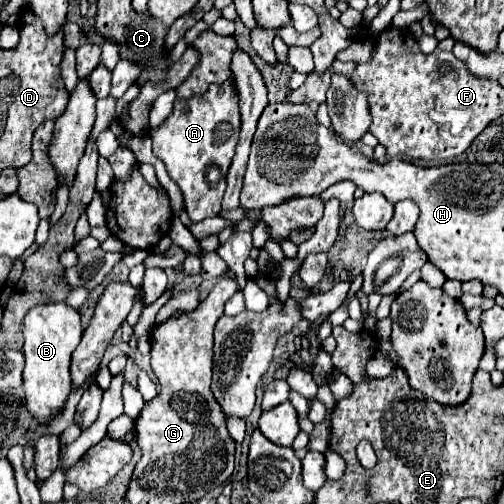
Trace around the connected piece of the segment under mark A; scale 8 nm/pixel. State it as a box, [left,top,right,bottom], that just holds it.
[150,82,240,222]

